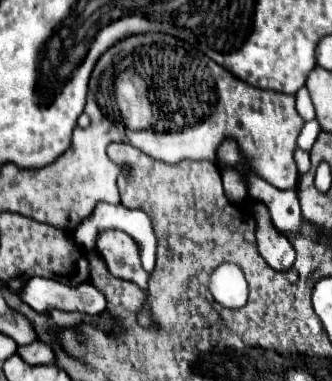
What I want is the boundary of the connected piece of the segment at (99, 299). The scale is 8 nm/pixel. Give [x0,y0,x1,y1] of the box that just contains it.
[20,278,106,314]

